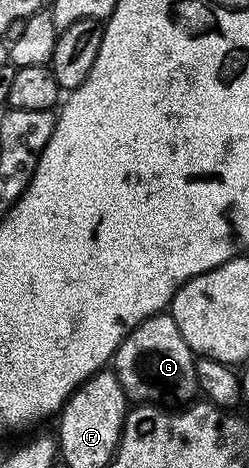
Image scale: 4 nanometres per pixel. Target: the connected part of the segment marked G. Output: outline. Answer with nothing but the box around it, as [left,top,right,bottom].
[110,312,200,407]

